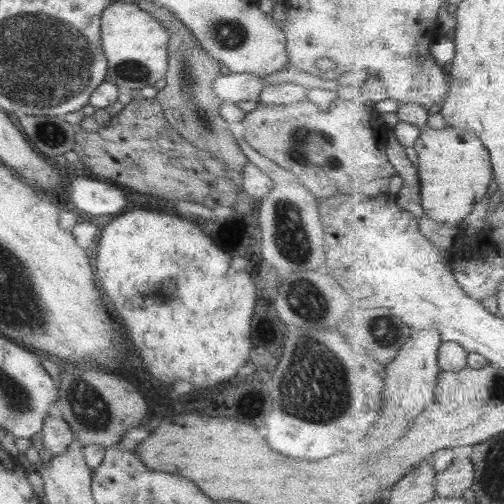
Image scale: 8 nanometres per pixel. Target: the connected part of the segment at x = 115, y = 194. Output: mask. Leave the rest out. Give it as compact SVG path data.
M75 176L65 186L65 196L69 196L71 204L77 210L83 210L91 216L101 214L123 214L127 191L121 186L113 186L111 182L99 180L94 176Z

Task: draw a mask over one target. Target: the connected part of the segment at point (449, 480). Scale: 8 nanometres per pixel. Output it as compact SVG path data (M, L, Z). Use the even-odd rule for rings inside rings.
M455 457L452 465L437 476L436 491L439 497L459 498L475 484L473 461L467 457Z

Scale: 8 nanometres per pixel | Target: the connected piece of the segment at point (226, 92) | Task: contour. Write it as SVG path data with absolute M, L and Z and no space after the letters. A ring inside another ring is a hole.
M224 70L213 81L214 93L223 101L231 103L252 100L258 103L258 94L264 87L264 77L251 73L231 73Z

